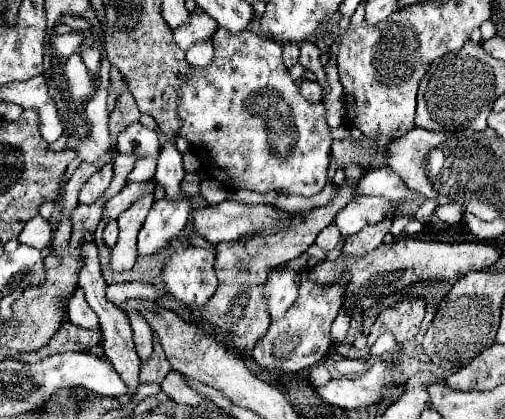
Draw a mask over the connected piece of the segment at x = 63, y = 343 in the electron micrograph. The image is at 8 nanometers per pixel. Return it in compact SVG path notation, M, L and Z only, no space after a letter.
M62 322L60 330L50 338L50 342L38 350L38 352L30 352L30 354L18 354L16 360L22 360L22 362L36 362L40 358L46 358L46 356L52 356L52 354L60 354L60 352L84 352L86 348L90 346L96 346L100 344L102 340L102 332L98 330L84 330L84 328L78 328L70 322Z

